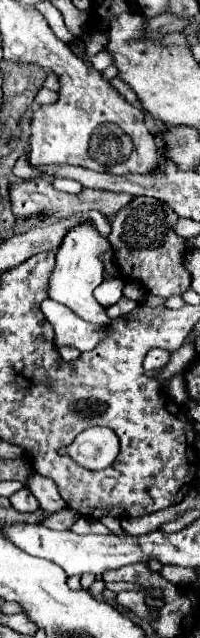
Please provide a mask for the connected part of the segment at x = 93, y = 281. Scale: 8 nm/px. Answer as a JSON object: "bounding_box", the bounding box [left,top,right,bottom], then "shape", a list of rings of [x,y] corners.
{"bounding_box":[49,220,111,324],"shape":[[[81,220],[79,224],[75,224],[65,234],[65,238],[57,250],[57,264],[55,264],[55,270],[51,274],[51,282],[49,282],[49,298],[59,302],[59,304],[65,304],[79,318],[83,318],[87,322],[109,324],[111,318],[107,316],[105,308],[93,296],[93,288],[97,288],[103,282],[101,256],[105,252],[109,252],[109,248],[111,248],[109,240],[99,234],[93,220]]]}

